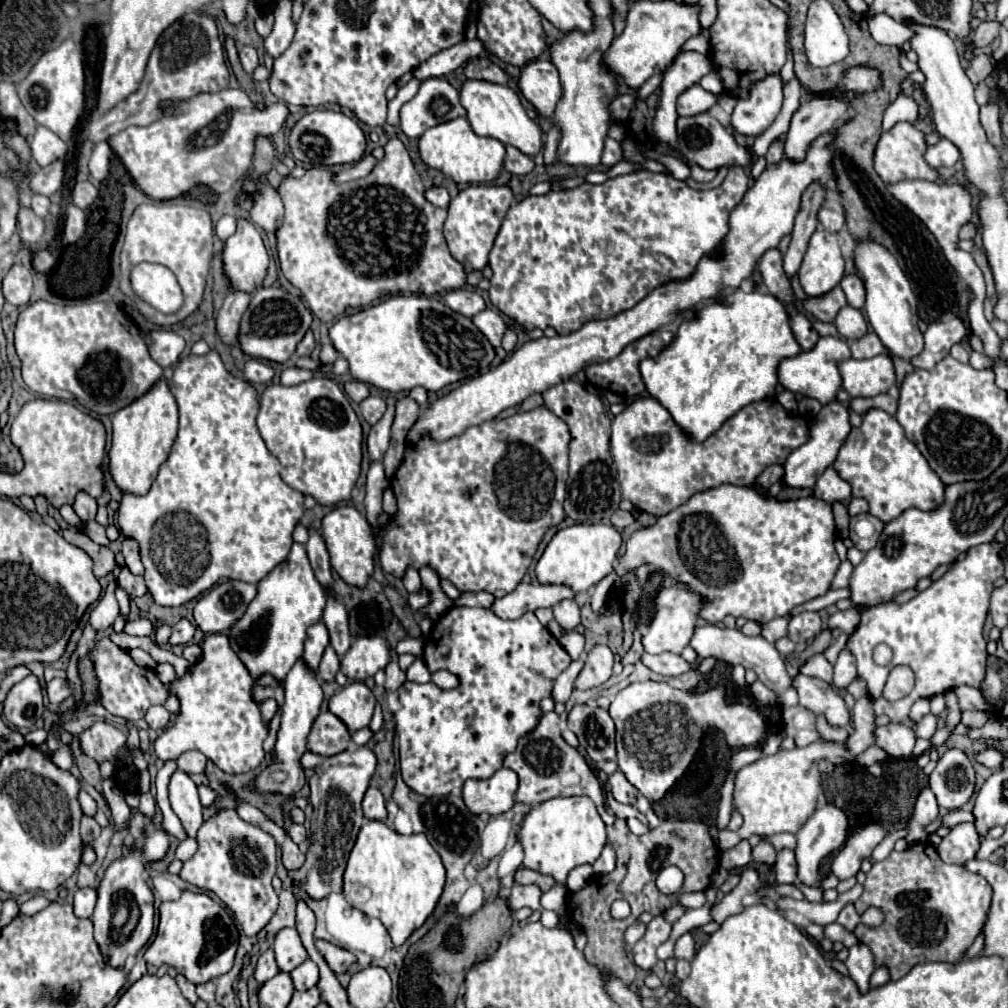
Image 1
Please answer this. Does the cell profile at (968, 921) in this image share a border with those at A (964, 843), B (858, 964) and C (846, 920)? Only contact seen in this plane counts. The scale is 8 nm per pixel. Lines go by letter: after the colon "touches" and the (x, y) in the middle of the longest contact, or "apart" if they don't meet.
A: touches (945, 861)
B: touches (870, 951)
C: touches (855, 909)

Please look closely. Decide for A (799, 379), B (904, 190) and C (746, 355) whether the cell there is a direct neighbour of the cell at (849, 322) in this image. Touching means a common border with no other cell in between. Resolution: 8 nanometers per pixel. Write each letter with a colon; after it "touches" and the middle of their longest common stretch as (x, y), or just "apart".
A: touches (843, 338)
B: apart
C: apart

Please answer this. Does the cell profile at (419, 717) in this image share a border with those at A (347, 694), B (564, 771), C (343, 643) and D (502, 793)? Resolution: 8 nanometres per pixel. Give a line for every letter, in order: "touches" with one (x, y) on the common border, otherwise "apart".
A: apart
B: touches (520, 738)
C: apart
D: touches (480, 779)

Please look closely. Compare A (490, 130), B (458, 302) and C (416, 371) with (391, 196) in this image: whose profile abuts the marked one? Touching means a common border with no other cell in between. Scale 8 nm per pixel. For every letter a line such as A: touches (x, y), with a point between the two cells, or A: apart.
A: apart
B: touches (453, 289)
C: touches (385, 298)

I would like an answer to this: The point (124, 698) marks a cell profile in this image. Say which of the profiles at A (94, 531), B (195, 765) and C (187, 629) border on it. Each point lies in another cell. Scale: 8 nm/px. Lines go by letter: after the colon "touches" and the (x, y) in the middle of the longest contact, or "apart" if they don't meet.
A: apart
B: apart
C: apart

